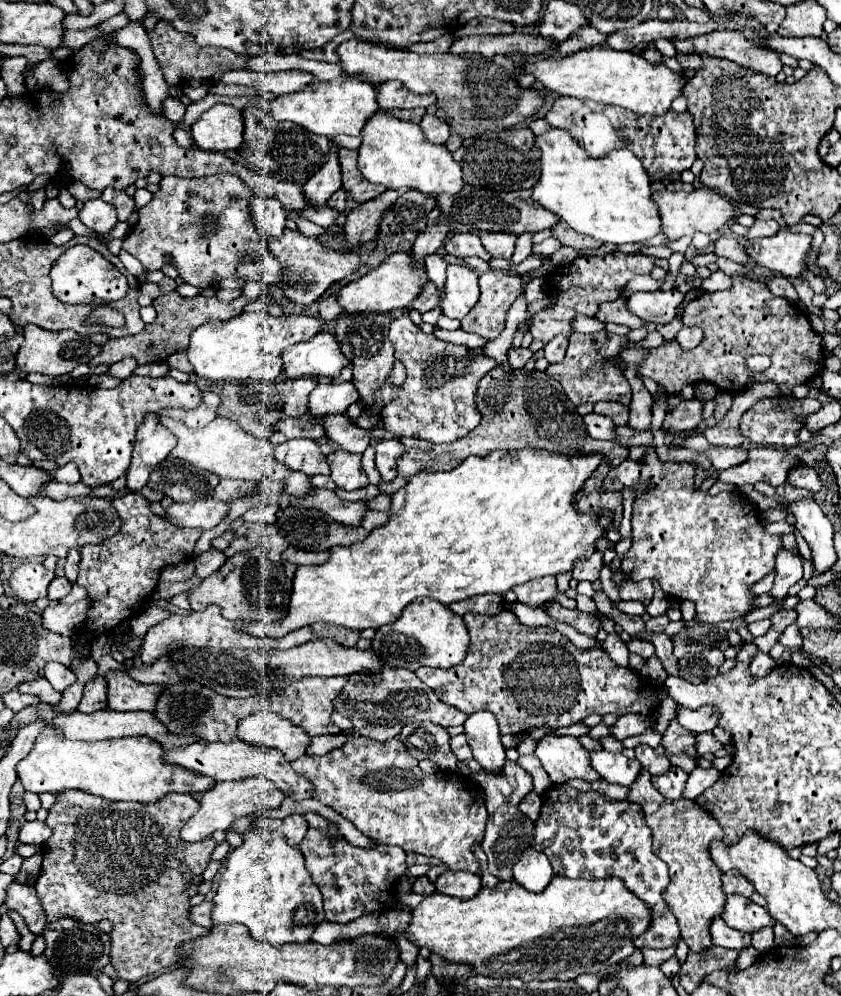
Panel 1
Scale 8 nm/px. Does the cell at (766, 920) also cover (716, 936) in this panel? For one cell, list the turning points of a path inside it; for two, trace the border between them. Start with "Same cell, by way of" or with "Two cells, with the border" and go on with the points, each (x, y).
Two cells, with the border (720, 917), (731, 928), (735, 928), (736, 931), (750, 934)

